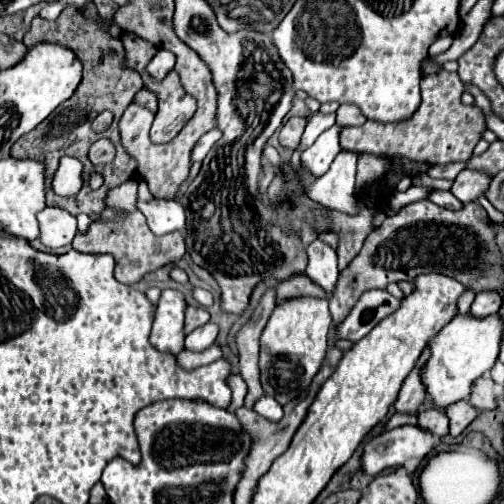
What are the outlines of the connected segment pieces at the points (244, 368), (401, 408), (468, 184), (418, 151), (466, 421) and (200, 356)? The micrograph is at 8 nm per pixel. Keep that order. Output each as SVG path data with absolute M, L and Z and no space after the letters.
M269 290L263 296L253 318L237 334L239 370L241 370L243 380L249 386L249 392L245 396L247 408L253 408L255 400L263 394L263 388L261 388L261 382L259 382L259 364L257 364L257 360L259 360L259 338L261 338L261 332L263 332L269 316L273 312L273 308L275 308L275 290Z
M429 346L421 352L415 368L409 372L409 376L405 378L403 382L403 388L399 392L399 398L395 402L395 408L397 412L409 412L409 414L415 414L419 410L419 406L425 402L427 398L427 390L425 390L425 384L421 380L421 370L425 368L429 360Z
M463 170L457 178L455 178L455 184L451 188L451 192L463 202L475 202L479 196L483 196L491 184L493 176L487 174L487 172L481 172L481 170Z
M445 72L421 78L421 104L415 116L403 122L377 122L367 120L363 126L347 126L341 130L339 142L343 150L385 154L393 158L409 158L429 164L449 164L457 160L469 160L475 144L483 138L485 116L477 106L463 106L461 94L465 86L457 72Z
M459 400L459 402L451 404L445 412L451 420L451 432L449 432L451 436L459 436L479 416L479 410L471 404L467 404L467 400Z
M215 342L211 348L203 350L203 352L191 352L191 350L183 350L177 354L177 360L183 368L197 368L197 366L205 366L211 364L215 360L223 358L223 350L221 346Z

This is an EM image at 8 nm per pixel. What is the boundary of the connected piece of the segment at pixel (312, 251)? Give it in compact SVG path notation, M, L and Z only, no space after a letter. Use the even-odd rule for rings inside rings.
M315 240L311 246L307 246L309 264L307 264L307 276L325 290L327 298L333 294L333 288L337 286L339 270L337 270L337 254L327 244L321 244L321 240Z

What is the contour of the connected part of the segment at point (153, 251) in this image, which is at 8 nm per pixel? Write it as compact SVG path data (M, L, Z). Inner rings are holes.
M131 178L113 190L109 190L109 196L105 198L107 208L123 210L125 215L121 216L119 220L95 220L95 222L91 222L89 230L77 232L77 236L71 244L77 252L111 254L115 258L113 276L121 284L135 284L147 272L153 272L153 270L157 270L157 268L161 268L173 260L179 260L185 254L185 240L183 240L181 232L169 232L169 234L157 238L149 230L145 216L136 206L138 196L136 196L135 188L138 188L138 183L133 180Z

